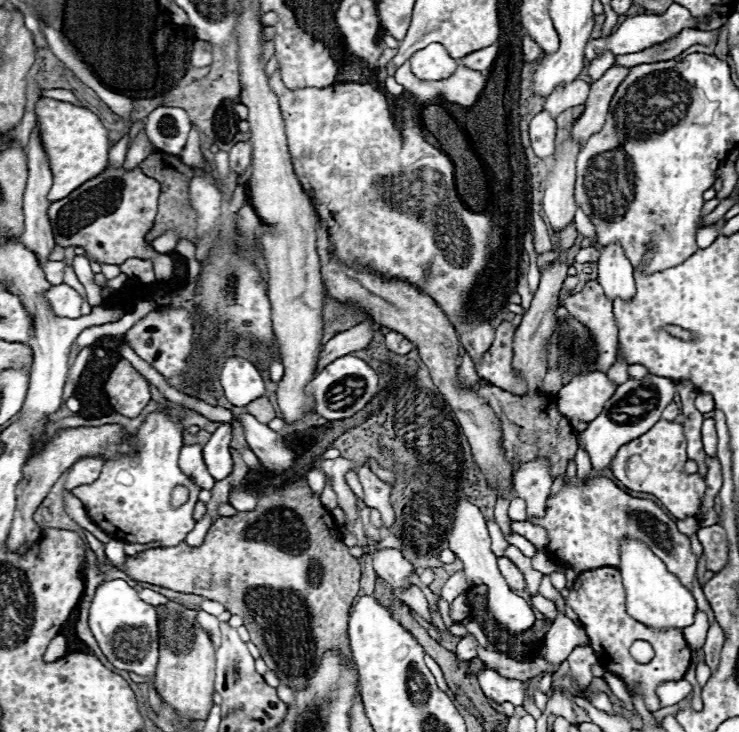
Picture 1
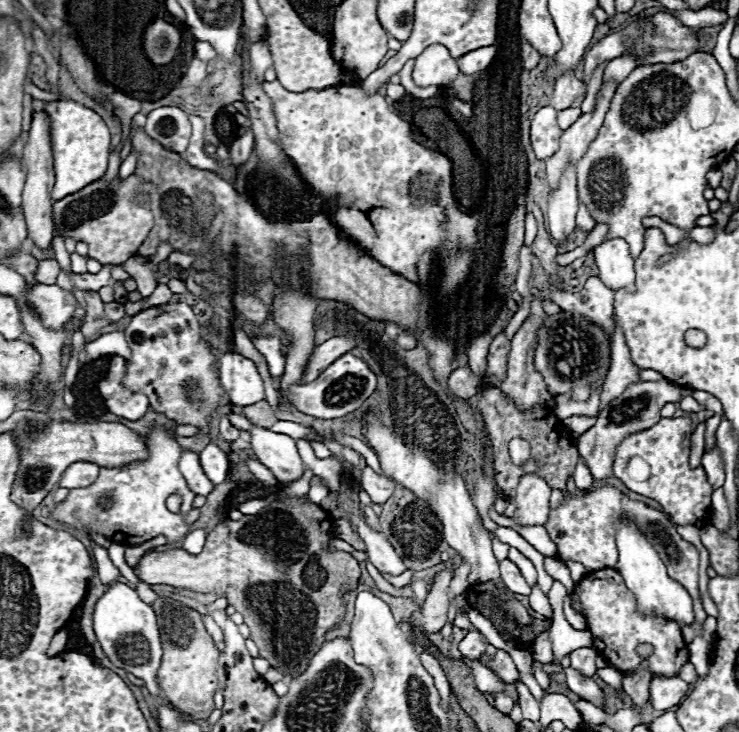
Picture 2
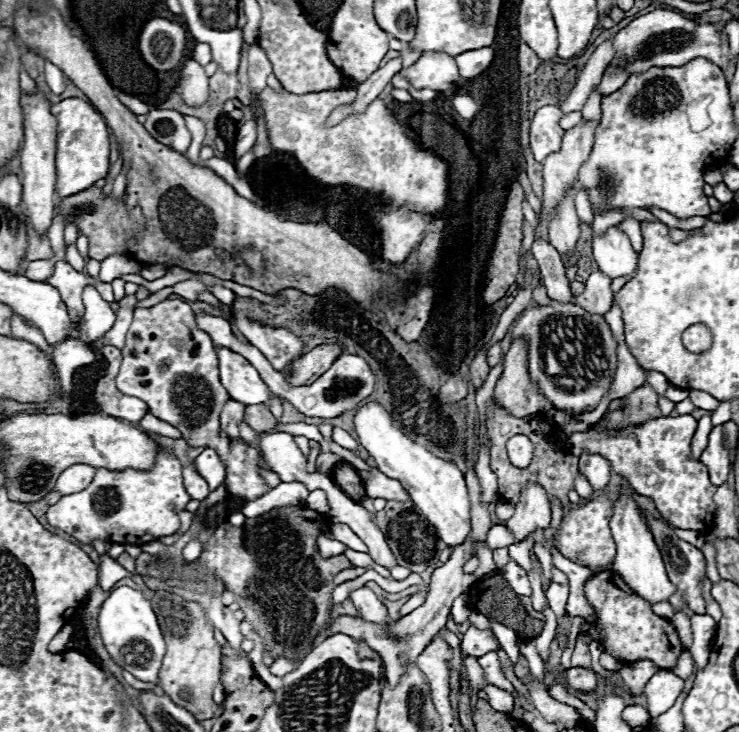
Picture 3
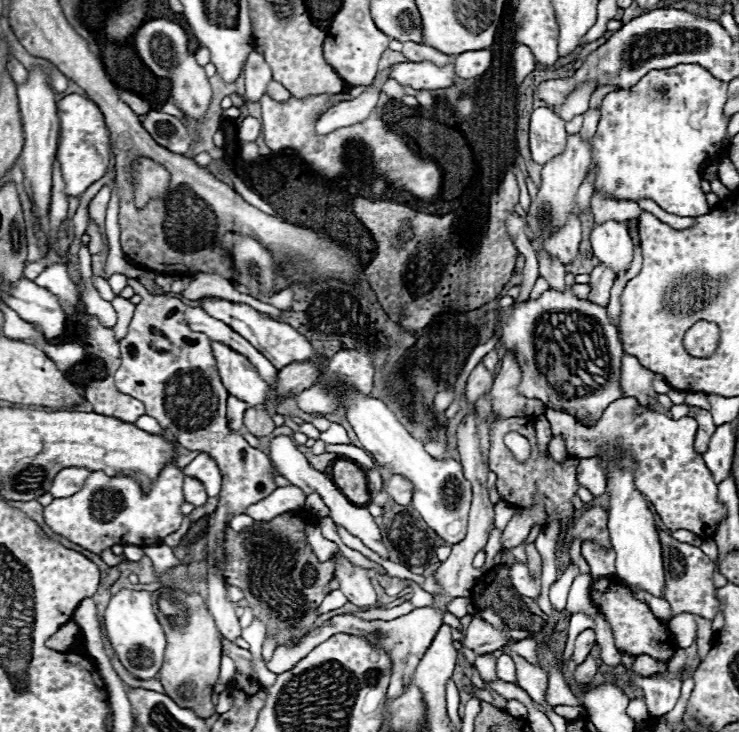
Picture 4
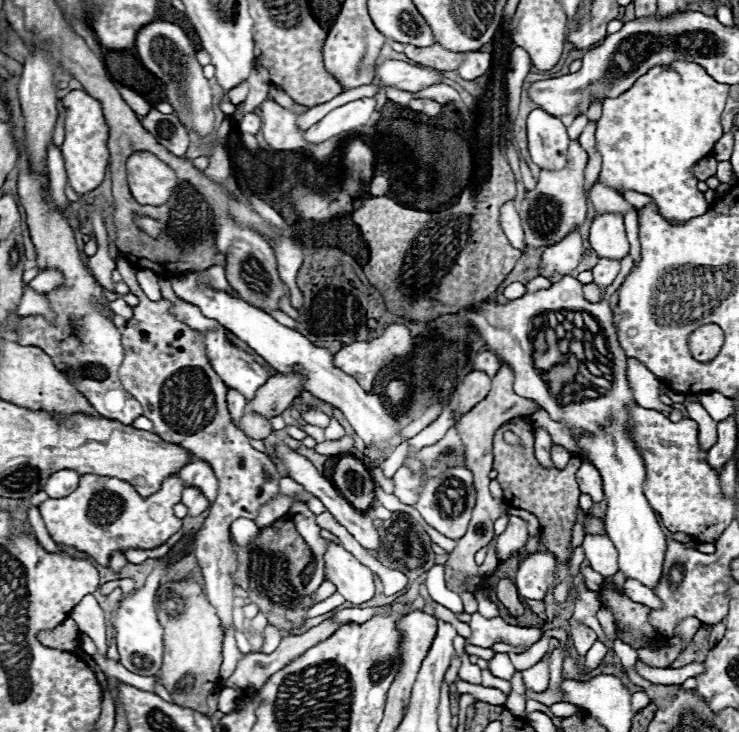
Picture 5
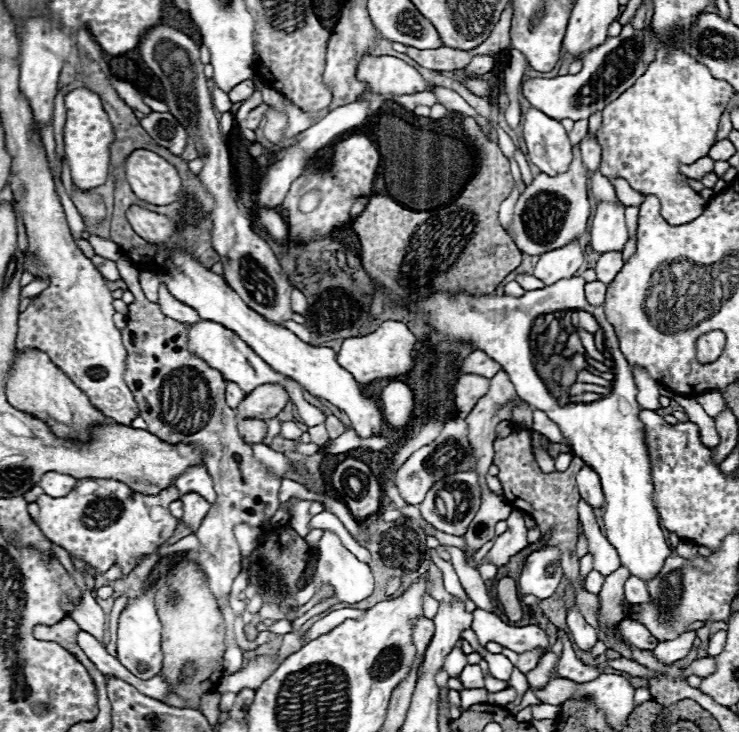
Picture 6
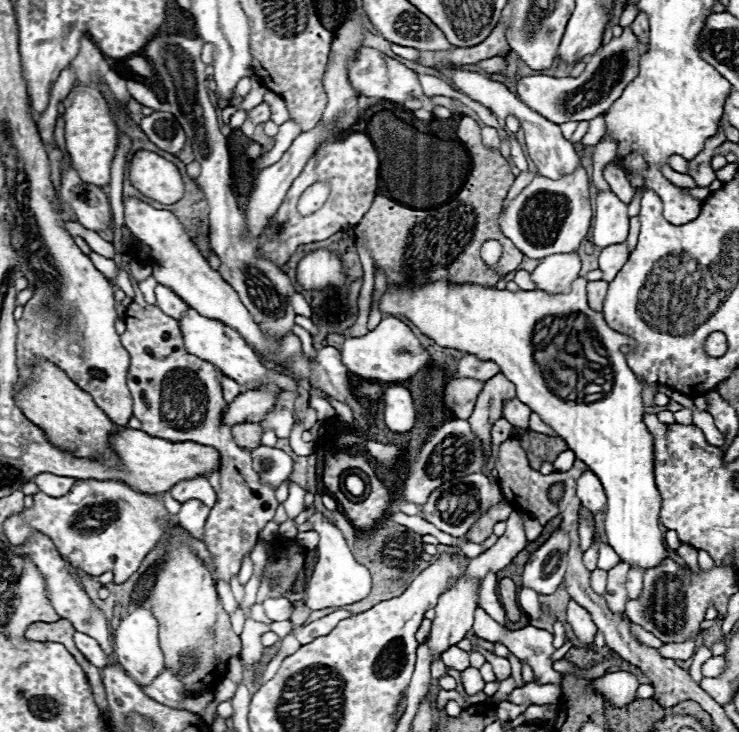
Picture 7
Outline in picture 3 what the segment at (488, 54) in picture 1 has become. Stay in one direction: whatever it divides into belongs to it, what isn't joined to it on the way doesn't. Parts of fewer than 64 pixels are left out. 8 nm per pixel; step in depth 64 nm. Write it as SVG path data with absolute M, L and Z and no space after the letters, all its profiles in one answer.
M478 48L478 50L468 50L456 56L456 64L460 68L462 78L476 78L480 76L492 62L494 50L488 48Z

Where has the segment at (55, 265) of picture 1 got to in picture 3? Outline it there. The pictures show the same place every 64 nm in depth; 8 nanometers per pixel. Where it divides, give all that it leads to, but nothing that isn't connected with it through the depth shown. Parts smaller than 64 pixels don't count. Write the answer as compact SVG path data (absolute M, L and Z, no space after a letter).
M34 260L34 262L28 262L28 268L24 272L26 278L30 280L46 280L50 274L52 274L52 266L54 266L54 260Z

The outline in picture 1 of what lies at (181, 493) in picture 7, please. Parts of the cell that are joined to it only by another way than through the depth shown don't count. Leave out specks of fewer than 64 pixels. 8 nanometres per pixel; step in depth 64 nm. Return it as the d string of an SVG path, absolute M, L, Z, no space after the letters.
M222 422L222 426L218 426L218 430L212 434L210 442L202 450L204 464L214 480L224 480L232 472L232 458L230 458L230 446L228 446L231 438L231 425Z

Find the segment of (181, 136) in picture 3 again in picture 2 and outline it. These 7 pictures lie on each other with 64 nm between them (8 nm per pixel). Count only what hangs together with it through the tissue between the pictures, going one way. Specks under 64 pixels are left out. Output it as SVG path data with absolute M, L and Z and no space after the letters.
M164 106L148 114L144 130L150 138L160 142L164 148L182 154L190 142L190 122L188 114L180 108Z

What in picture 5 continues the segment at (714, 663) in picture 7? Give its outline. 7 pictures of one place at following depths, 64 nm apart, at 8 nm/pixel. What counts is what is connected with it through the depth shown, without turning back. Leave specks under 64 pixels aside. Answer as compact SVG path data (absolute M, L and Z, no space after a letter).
M636 662L634 670L638 676L642 676L654 684L682 684L684 680L706 672L706 666L704 666L704 662L692 662L682 668L652 668L642 662Z

